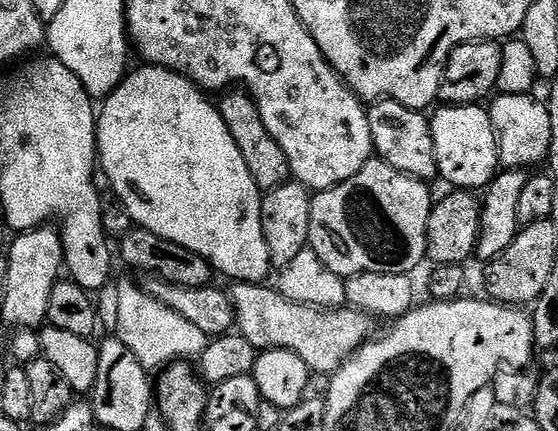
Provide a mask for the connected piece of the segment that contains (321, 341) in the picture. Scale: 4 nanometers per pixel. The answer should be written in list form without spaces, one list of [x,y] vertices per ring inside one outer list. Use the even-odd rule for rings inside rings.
[[[237,282],[231,287],[230,297],[232,307],[236,310],[236,326],[238,333],[253,345],[257,352],[265,350],[293,350],[294,353],[308,365],[313,375],[325,374],[331,376],[373,337],[372,324],[374,318],[363,310],[355,308],[321,308],[307,306],[286,300],[279,289],[268,287],[268,284],[258,282]]]

